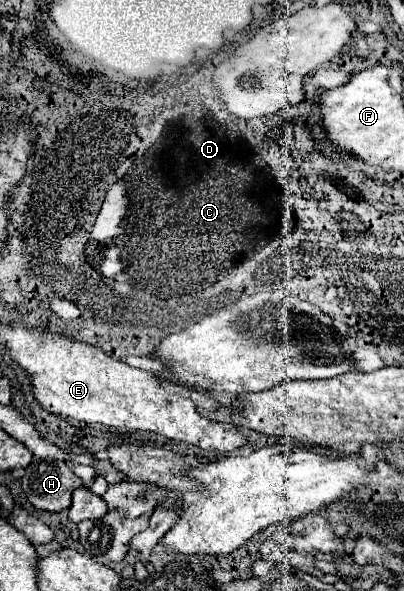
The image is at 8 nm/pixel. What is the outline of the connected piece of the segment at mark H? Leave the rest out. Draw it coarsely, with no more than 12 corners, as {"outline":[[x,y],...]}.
{"outline":[[64,461],[26,467],[22,489],[28,501],[50,513],[70,507],[82,487]]}

